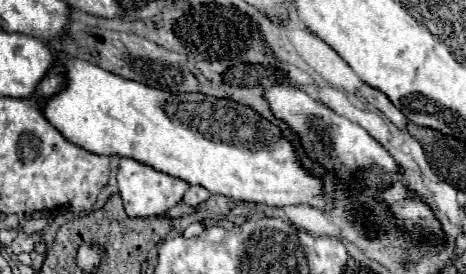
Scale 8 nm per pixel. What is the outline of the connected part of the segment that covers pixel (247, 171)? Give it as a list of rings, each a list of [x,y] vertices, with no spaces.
[[[64,59],[64,65],[66,87],[44,103],[44,115],[68,141],[88,149],[90,153],[132,157],[172,177],[180,177],[192,185],[202,185],[210,193],[226,195],[234,201],[252,201],[270,207],[310,205],[320,211],[332,209],[332,199],[324,195],[322,177],[306,169],[296,155],[294,143],[282,135],[282,129],[260,117],[252,107],[202,93],[170,93],[152,89],[136,81],[124,81],[122,77],[116,77],[114,73],[82,59]]]

